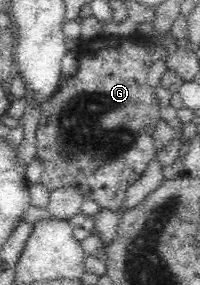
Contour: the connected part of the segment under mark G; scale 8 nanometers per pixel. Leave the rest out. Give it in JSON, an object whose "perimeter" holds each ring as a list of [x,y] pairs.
{"perimeter":[[[123,35],[118,38],[106,36],[100,39],[78,41],[79,46],[74,51],[76,52],[77,61],[79,61],[79,68],[77,68],[77,71],[69,80],[65,80],[65,82],[59,85],[56,88],[56,92],[49,96],[42,104],[41,120],[37,128],[38,149],[36,152],[37,157],[45,165],[45,172],[41,176],[41,183],[51,190],[66,186],[77,187],[80,191],[83,191],[83,197],[85,199],[93,198],[99,207],[117,211],[122,208],[122,204],[125,202],[127,188],[141,178],[141,175],[145,172],[149,164],[149,160],[155,158],[158,152],[157,148],[153,145],[153,133],[161,116],[159,114],[159,99],[157,99],[153,87],[149,85],[149,72],[150,70],[154,70],[154,65],[157,62],[164,59],[168,51],[163,41],[152,46],[151,44],[147,44],[147,42],[143,42],[141,38],[129,38],[129,36]]]}

